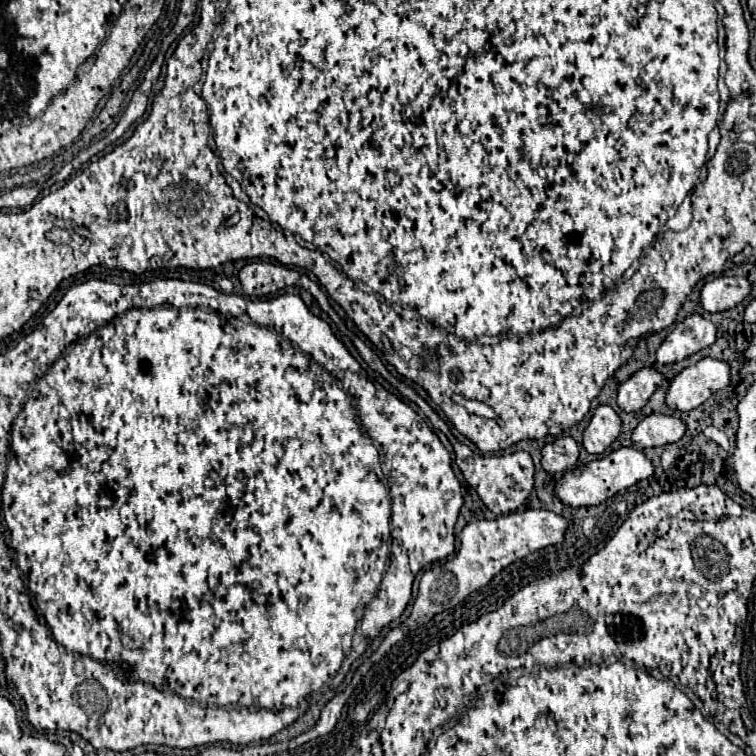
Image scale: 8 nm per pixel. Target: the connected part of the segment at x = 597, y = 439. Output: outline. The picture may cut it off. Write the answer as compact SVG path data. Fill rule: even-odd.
M599 405L593 411L589 425L583 431L583 445L587 453L603 453L619 435L621 419L609 405Z

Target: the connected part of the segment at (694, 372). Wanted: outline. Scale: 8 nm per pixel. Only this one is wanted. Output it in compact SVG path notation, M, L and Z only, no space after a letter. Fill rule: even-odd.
M705 357L699 363L677 373L667 389L665 405L677 411L691 411L711 397L711 393L729 385L729 365Z

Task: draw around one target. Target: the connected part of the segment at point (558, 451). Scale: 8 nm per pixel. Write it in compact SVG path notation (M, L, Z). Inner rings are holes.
M559 437L553 443L547 443L543 449L541 465L549 473L559 473L571 469L579 459L579 447L573 437Z

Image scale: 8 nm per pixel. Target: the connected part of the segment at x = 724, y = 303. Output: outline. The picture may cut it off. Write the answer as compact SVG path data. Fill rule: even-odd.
M717 277L707 281L701 289L701 305L709 313L727 311L739 305L751 291L751 285L745 277Z

